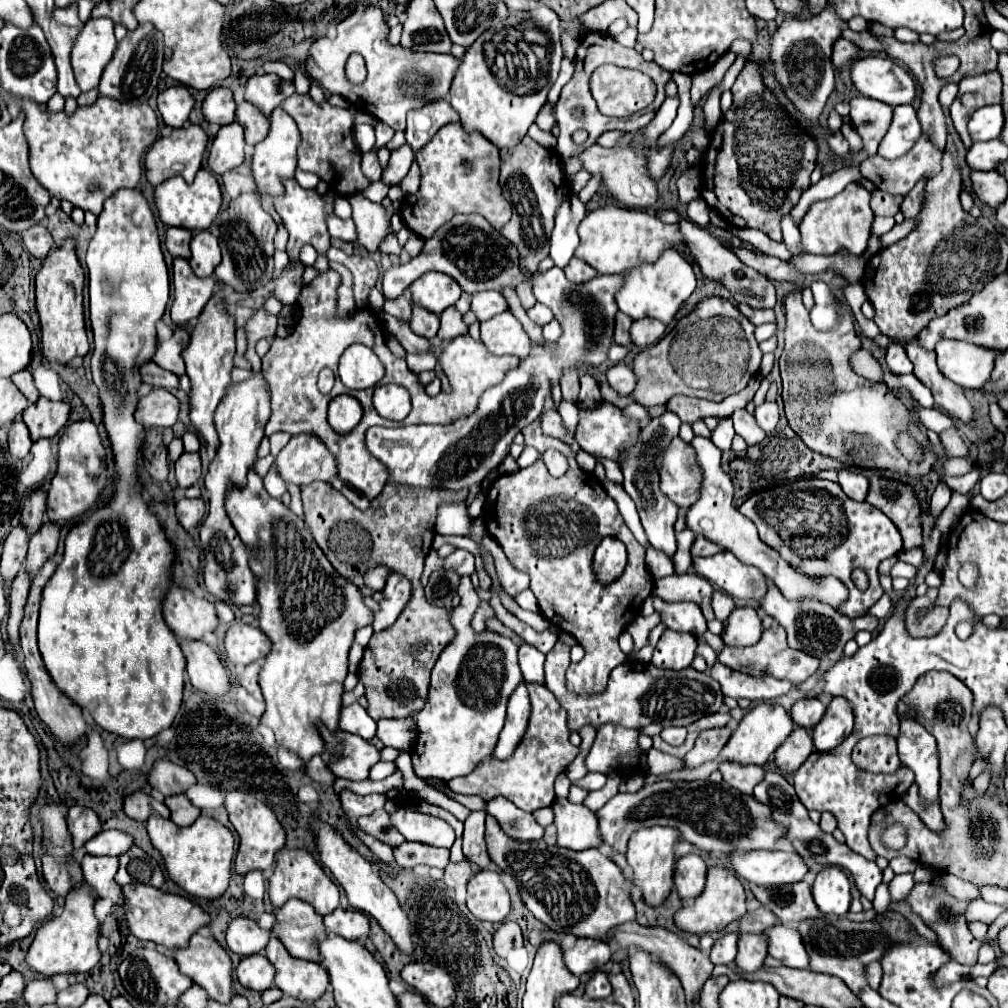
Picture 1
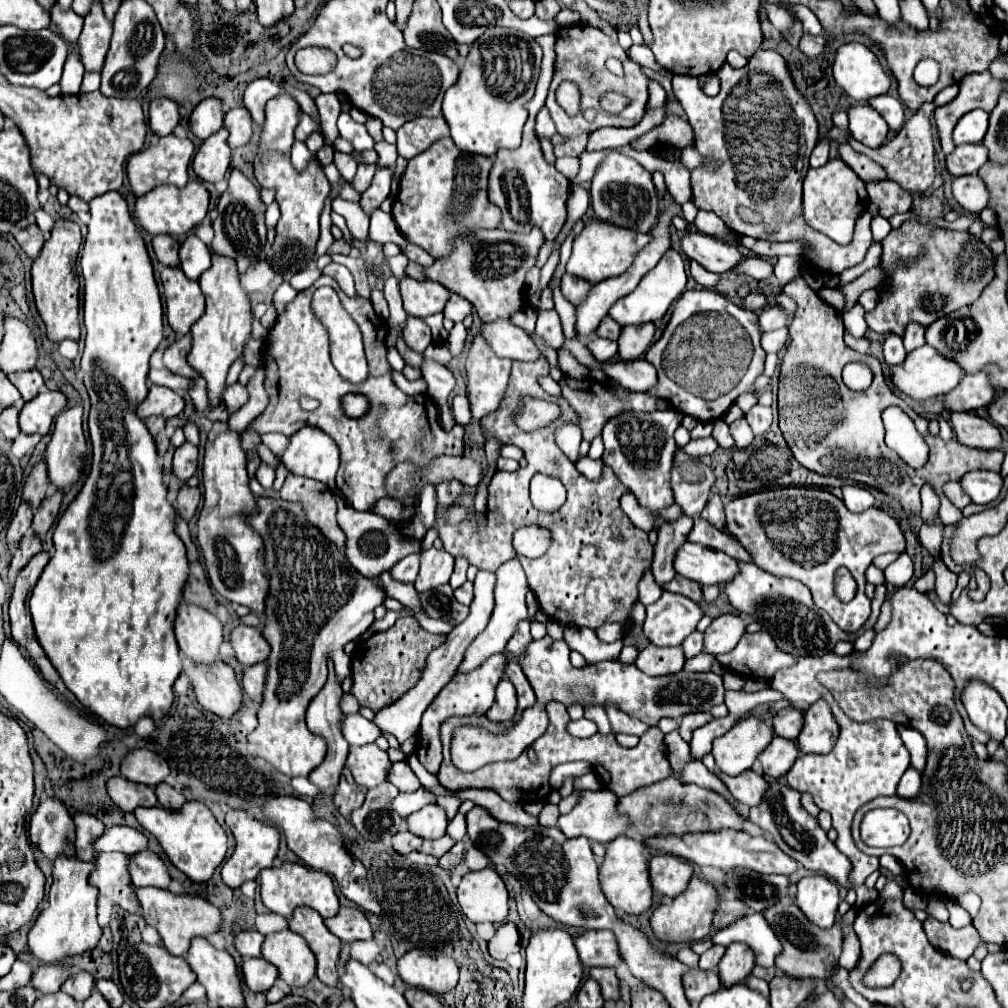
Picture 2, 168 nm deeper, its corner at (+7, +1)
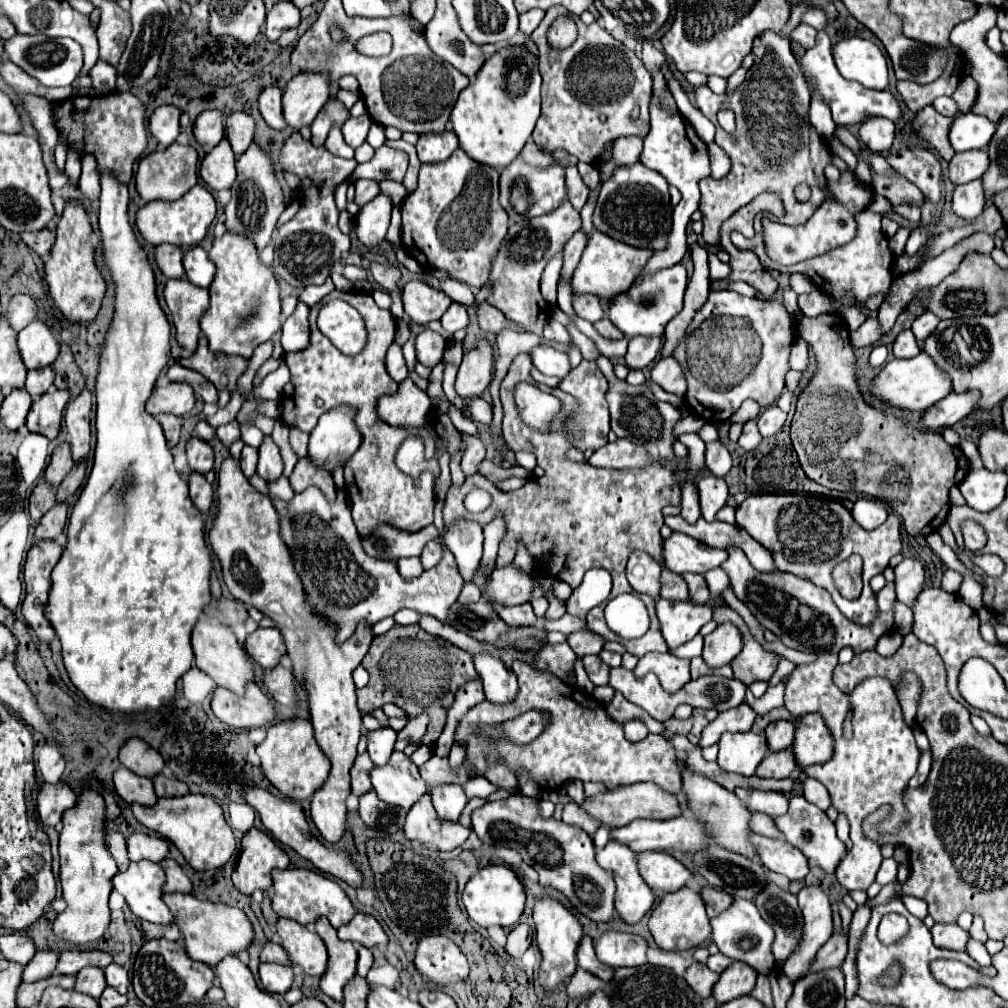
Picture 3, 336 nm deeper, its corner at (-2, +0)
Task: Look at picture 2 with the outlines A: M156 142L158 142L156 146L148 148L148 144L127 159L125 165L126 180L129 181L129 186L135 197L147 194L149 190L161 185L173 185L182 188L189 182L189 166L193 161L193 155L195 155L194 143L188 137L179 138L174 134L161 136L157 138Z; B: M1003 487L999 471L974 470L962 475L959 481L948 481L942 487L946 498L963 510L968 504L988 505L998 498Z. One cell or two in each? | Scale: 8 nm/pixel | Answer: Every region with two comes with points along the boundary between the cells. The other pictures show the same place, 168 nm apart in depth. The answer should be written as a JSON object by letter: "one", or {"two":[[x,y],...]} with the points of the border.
{"A":"one","B":{"two":[[959,481],[958,485],[971,502]]}}

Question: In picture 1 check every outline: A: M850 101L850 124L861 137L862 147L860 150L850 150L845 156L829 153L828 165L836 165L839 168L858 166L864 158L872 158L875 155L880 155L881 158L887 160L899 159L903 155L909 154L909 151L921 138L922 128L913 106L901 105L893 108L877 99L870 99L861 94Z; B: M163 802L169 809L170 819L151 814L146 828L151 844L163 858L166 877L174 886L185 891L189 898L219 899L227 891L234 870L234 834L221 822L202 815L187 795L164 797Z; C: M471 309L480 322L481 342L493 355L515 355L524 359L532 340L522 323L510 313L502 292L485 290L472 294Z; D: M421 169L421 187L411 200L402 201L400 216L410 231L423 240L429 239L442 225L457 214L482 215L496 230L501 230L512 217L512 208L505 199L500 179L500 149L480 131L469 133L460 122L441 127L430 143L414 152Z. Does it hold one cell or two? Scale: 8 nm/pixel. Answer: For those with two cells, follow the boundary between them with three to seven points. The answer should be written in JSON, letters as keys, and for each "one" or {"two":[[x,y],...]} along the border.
{"A":{"two":[[894,108],[892,120],[878,144],[878,154]]},"B":{"two":[[201,815],[187,826],[179,826],[169,819]]},"C":{"two":[[509,310],[503,310],[485,320],[479,321]]},"D":"one"}

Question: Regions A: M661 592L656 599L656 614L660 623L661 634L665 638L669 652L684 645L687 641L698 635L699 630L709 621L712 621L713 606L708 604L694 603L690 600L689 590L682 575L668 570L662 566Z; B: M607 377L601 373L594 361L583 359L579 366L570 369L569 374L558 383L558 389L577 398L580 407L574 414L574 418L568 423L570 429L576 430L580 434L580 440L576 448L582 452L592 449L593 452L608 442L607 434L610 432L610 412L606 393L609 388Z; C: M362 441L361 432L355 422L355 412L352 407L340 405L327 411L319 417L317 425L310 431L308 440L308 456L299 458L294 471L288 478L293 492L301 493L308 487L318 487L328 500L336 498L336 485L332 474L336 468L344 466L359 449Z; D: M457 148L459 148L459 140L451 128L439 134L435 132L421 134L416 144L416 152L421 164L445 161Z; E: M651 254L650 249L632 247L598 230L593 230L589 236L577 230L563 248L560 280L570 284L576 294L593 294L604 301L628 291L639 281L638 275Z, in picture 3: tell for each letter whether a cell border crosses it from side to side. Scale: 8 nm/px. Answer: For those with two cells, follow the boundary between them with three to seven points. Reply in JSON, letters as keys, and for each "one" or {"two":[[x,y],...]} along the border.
{"A":{"two":[[658,598],[674,600],[689,600]]},"B":"one","C":{"two":[[308,455],[315,467],[327,470],[331,474]]},"D":"one","E":{"two":[[588,236],[580,259],[571,275],[570,283]]}}

